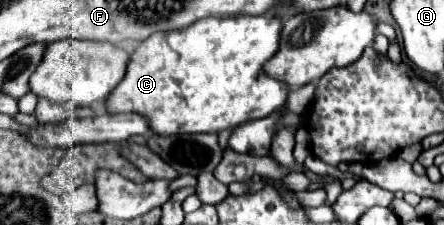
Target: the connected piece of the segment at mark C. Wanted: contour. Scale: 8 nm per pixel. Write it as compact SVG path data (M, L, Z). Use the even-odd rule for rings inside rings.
M227 16L227 18L201 18L195 24L173 30L157 32L143 40L127 64L125 80L109 96L107 112L137 112L143 114L157 134L193 134L193 132L219 132L231 130L243 120L265 118L267 114L281 110L289 98L291 88L281 80L263 72L263 64L271 60L279 50L283 20L281 16Z

